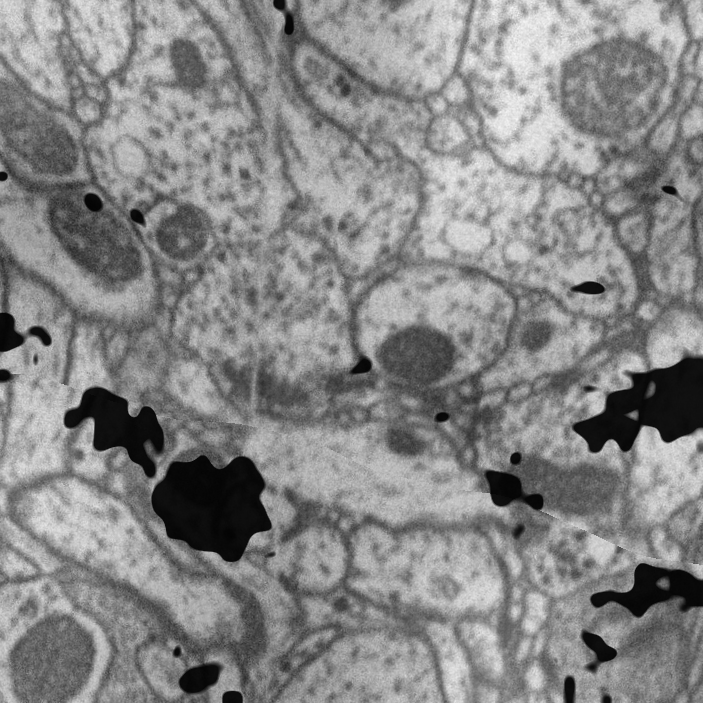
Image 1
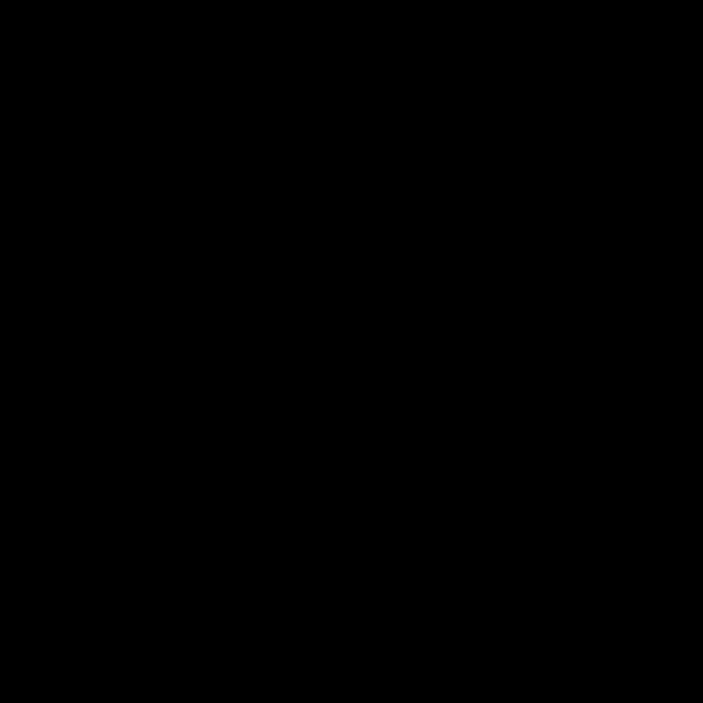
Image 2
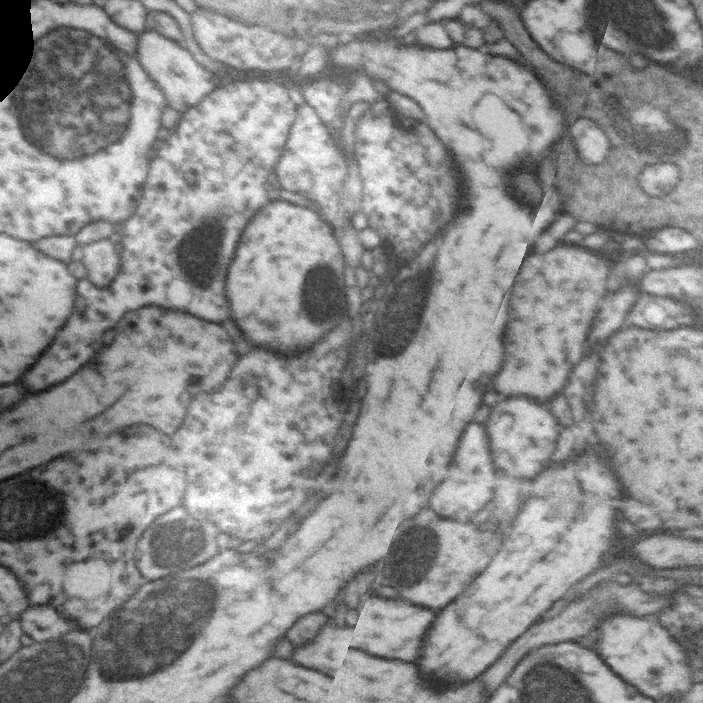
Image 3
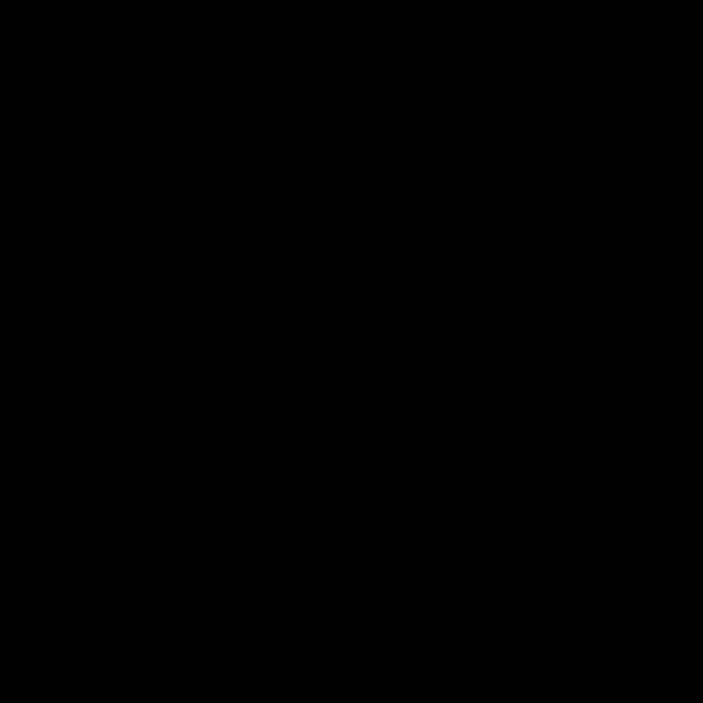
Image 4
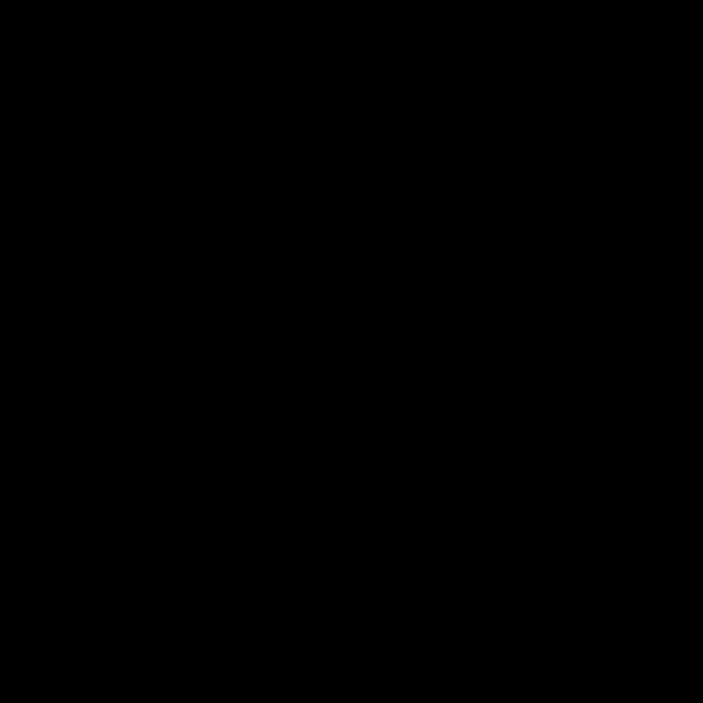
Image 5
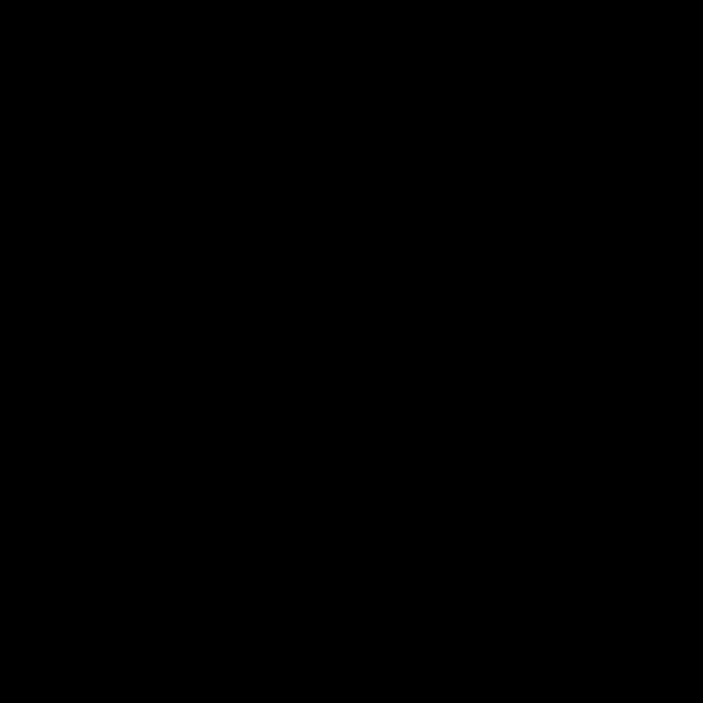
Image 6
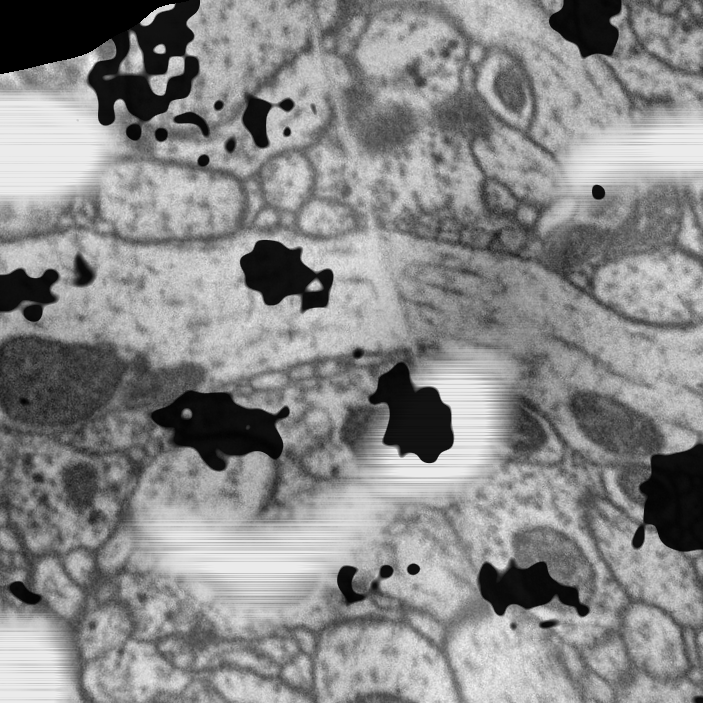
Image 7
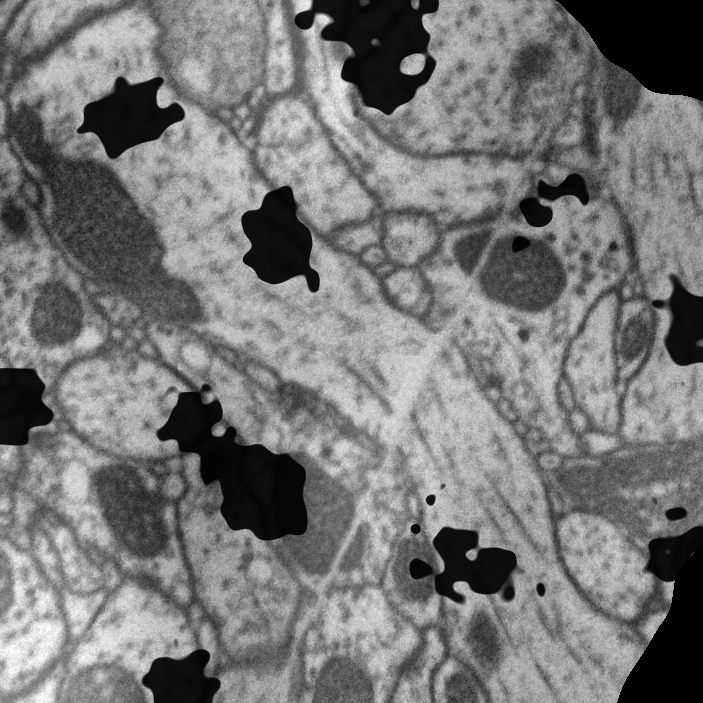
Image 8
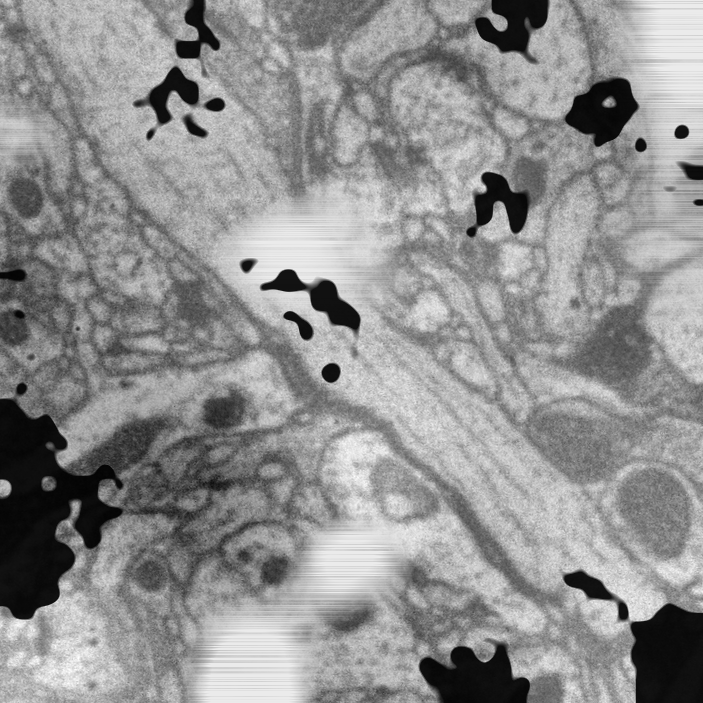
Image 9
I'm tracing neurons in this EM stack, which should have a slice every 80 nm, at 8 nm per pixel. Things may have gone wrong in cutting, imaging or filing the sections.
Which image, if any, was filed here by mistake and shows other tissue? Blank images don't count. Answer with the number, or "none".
9

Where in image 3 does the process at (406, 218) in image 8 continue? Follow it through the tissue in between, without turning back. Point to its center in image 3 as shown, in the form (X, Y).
(523, 432)

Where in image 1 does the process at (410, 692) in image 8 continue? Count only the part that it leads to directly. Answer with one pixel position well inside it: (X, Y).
(99, 17)

